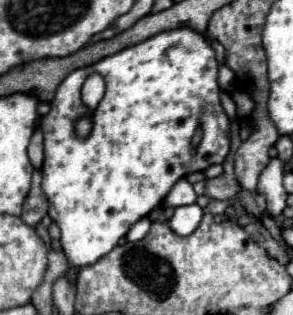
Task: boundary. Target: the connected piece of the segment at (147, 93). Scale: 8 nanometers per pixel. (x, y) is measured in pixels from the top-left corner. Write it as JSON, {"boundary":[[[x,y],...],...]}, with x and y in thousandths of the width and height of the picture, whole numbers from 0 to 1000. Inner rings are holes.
{"boundary":[[[638,86],[509,117],[447,156],[392,168],[392,181],[358,181],[352,194],[263,219],[242,232],[242,244],[222,244],[188,295],[188,314],[174,321],[167,359],[140,378],[154,441],[140,594],[167,638],[167,689],[208,727],[208,778],[235,835],[256,848],[324,835],[392,778],[406,778],[454,708],[549,651],[597,575],[638,562],[645,549],[700,543],[720,524],[761,517],[788,460],[782,403],[782,371],[768,365],[747,314],[734,162],[686,105],[666,105]],[[317,232],[338,232],[358,251],[358,302],[317,352],[311,429],[297,441],[263,441],[249,422],[249,390],[263,371],[304,352],[276,327],[276,276]],[[672,416],[686,416],[686,460],[679,486],[659,492],[652,441]]]}

